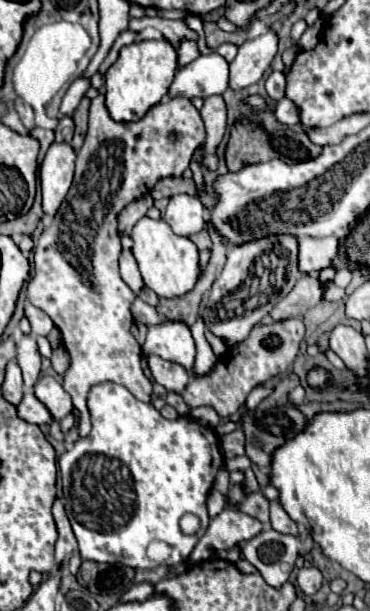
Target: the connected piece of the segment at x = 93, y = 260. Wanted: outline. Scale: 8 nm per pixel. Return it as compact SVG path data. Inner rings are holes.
M103 96L91 100L89 106L89 128L85 134L85 142L77 152L75 164L75 180L67 194L67 200L61 204L59 214L53 218L51 226L41 234L39 244L33 250L33 274L27 282L27 298L41 308L53 324L61 330L63 344L71 356L71 366L65 372L63 388L71 396L73 406L79 414L79 436L89 434L89 410L85 404L85 396L93 384L99 382L115 382L125 386L137 400L151 400L149 378L141 368L141 346L131 334L133 316L129 312L131 302L135 300L135 292L123 282L119 274L119 254L121 242L117 234L117 214L141 194L149 192L157 184L157 180L167 176L181 176L189 168L189 160L193 156L193 148L197 144L205 144L205 126L197 112L197 108L181 96L165 98L137 122L115 122L105 104Z

